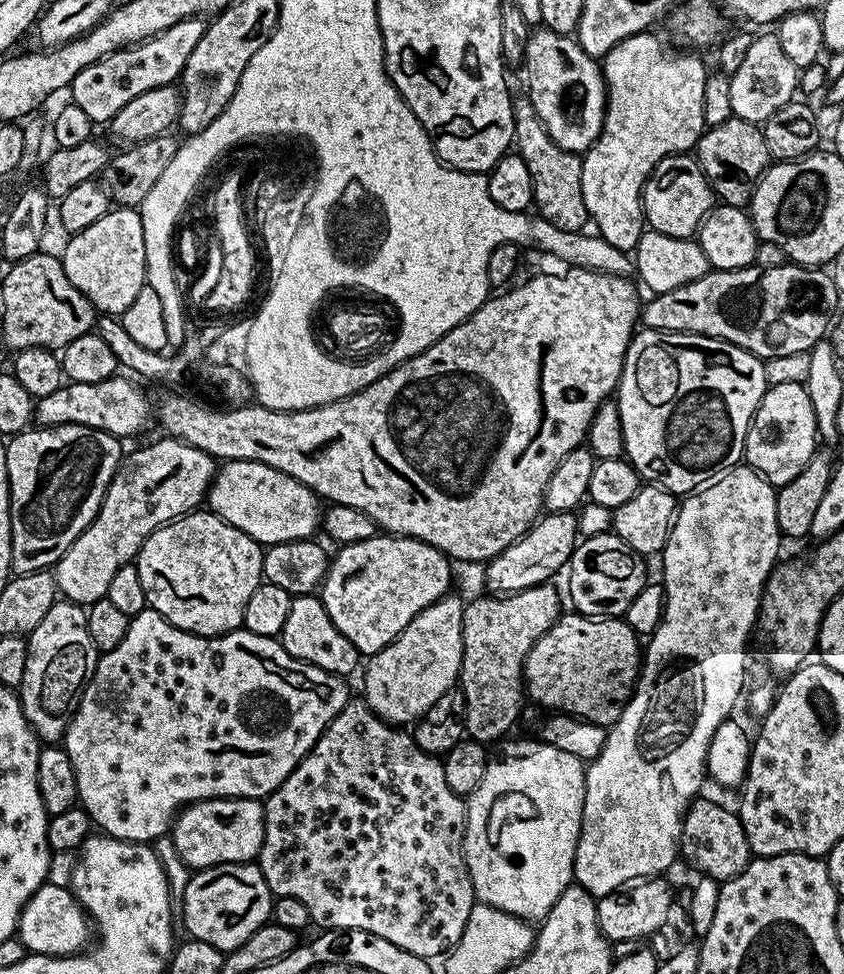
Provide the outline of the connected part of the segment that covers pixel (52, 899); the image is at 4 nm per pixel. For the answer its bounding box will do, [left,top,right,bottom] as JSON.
[16,882,90,956]

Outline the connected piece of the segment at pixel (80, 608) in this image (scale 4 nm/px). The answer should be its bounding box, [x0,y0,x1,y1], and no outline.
[18,599,98,742]

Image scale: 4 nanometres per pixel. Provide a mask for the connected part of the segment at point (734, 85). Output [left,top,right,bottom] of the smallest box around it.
[728,34,798,126]

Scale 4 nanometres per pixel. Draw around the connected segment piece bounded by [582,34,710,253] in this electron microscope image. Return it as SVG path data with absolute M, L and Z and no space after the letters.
M648 34L628 36L624 40L619 40L614 46L614 50L610 50L602 58L602 69L604 74L605 86L607 88L607 104L605 106L604 125L598 138L589 146L588 151L582 156L582 199L586 202L586 210L588 211L589 221L595 226L595 231L606 242L610 242L610 246L614 246L618 250L631 253L638 246L638 242L642 238L642 234L646 230L646 221L644 218L644 187L650 178L650 174L654 170L654 166L658 166L658 162L662 162L662 158L667 156L679 156L688 154L695 149L697 142L700 141L700 135L706 130L704 122L704 91L706 90L706 82L708 81L709 69L704 69L704 64L699 60L697 53L692 50L681 50L679 47L671 48L668 44L663 44L660 40L651 40Z

